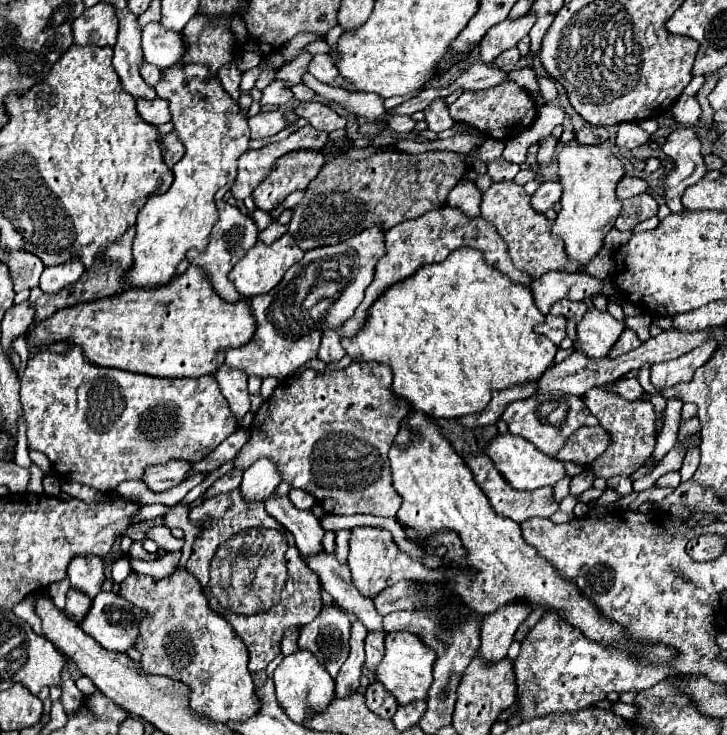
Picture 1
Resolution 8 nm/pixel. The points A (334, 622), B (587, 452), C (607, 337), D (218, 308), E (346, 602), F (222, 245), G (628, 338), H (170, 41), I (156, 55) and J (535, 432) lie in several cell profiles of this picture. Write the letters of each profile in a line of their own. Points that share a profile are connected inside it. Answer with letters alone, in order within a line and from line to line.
A
B
C
D
E
F
G
H I
J

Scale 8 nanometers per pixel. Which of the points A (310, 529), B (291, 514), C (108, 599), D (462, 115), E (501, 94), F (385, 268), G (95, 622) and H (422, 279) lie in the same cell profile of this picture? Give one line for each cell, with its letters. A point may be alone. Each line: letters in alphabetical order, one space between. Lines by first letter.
A B
C G
D E
F
H

